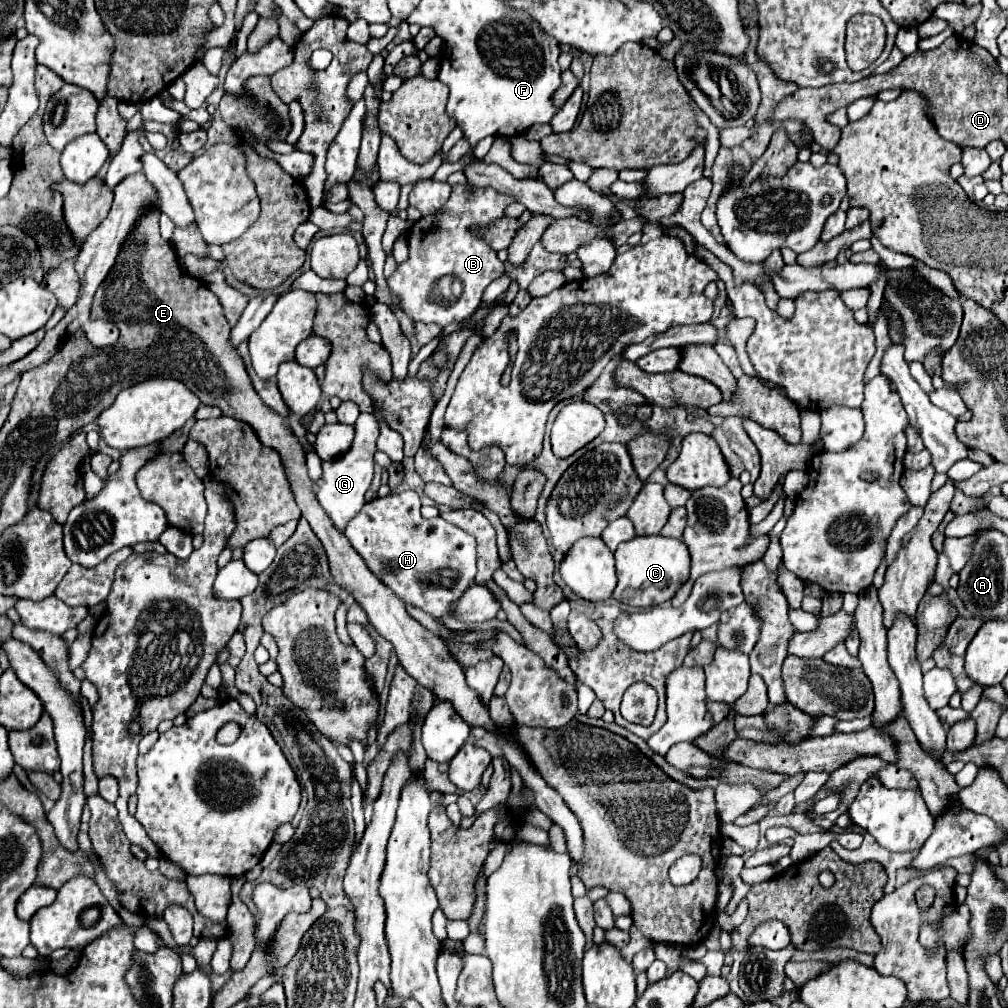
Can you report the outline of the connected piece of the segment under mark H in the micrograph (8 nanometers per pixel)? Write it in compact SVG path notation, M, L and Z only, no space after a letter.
M401 492L401 494L389 494L387 498L375 498L367 502L361 512L351 518L343 530L343 534L349 538L351 546L361 554L361 558L367 562L369 570L385 582L405 604L417 606L425 610L431 616L443 618L449 616L453 610L453 602L459 600L465 590L473 584L473 578L477 574L477 552L475 552L475 538L467 534L465 530L445 522L443 518L421 518L421 504L417 492Z

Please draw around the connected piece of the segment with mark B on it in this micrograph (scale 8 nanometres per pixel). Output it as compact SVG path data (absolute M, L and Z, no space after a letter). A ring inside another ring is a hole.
M453 186L451 198L434 215L421 218L407 232L409 258L395 268L387 278L389 288L399 294L401 308L415 322L435 322L447 326L451 322L465 320L471 316L483 296L483 290L499 276L505 274L503 262L495 250L483 240L479 230L489 228L495 220L505 216L505 208L515 198L501 194L493 188L477 186ZM453 284L463 284L463 292L457 300Z

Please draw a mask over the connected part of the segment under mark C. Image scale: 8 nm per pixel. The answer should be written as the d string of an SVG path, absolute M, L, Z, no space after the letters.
M635 536L629 542L623 542L615 550L617 562L617 588L613 598L617 602L627 602L631 606L659 606L669 602L675 592L689 578L691 556L683 540L673 540L665 536Z

